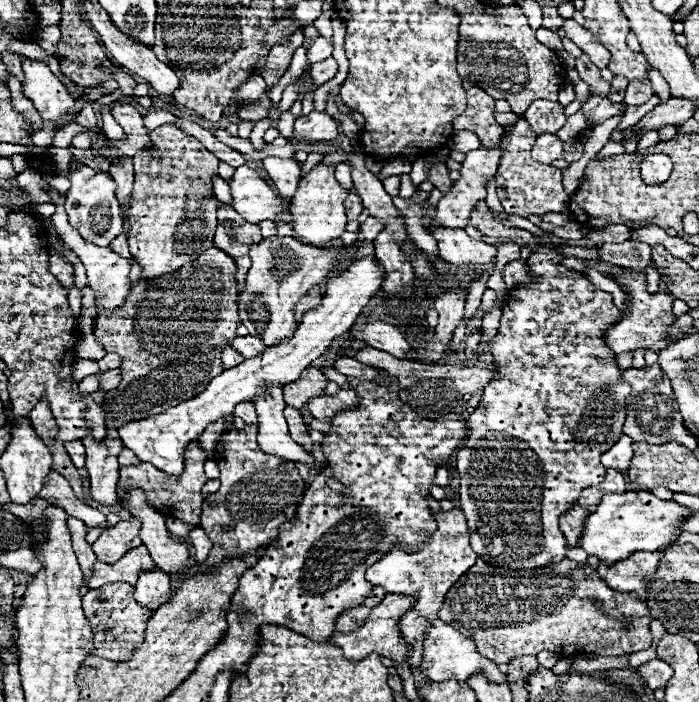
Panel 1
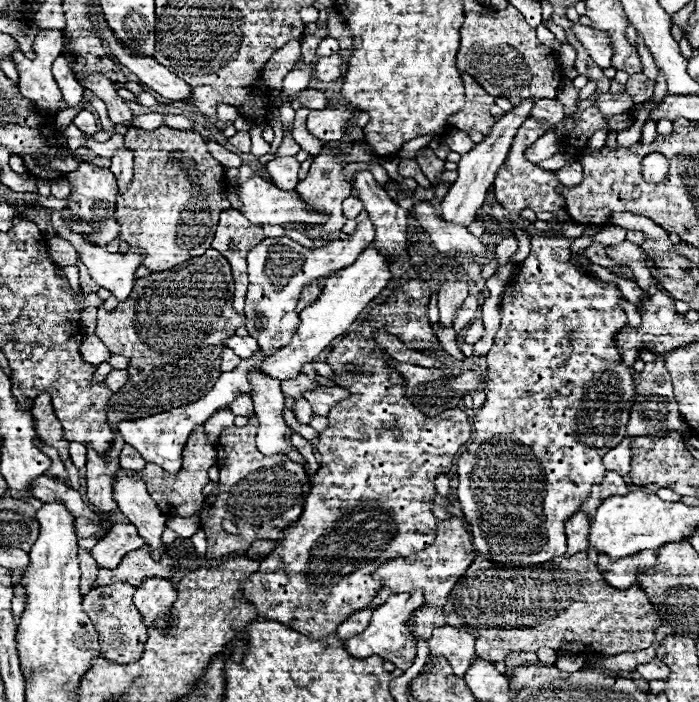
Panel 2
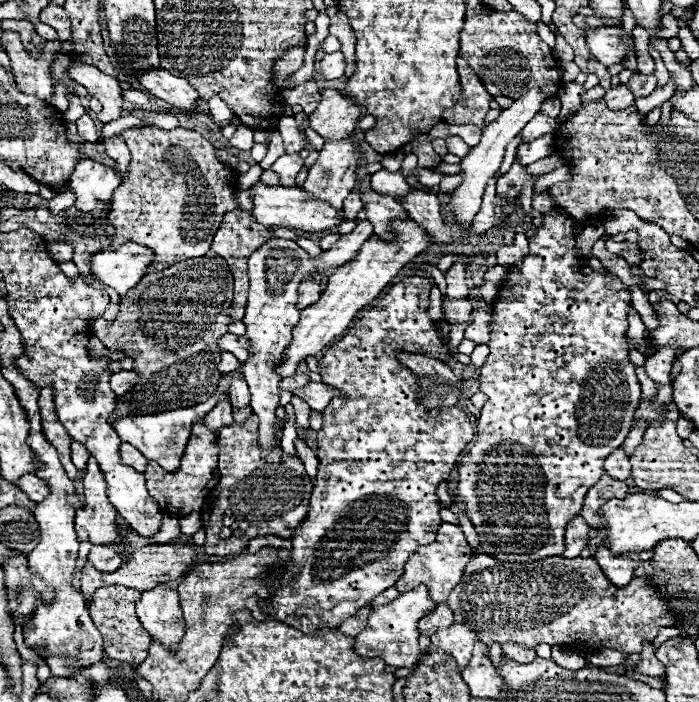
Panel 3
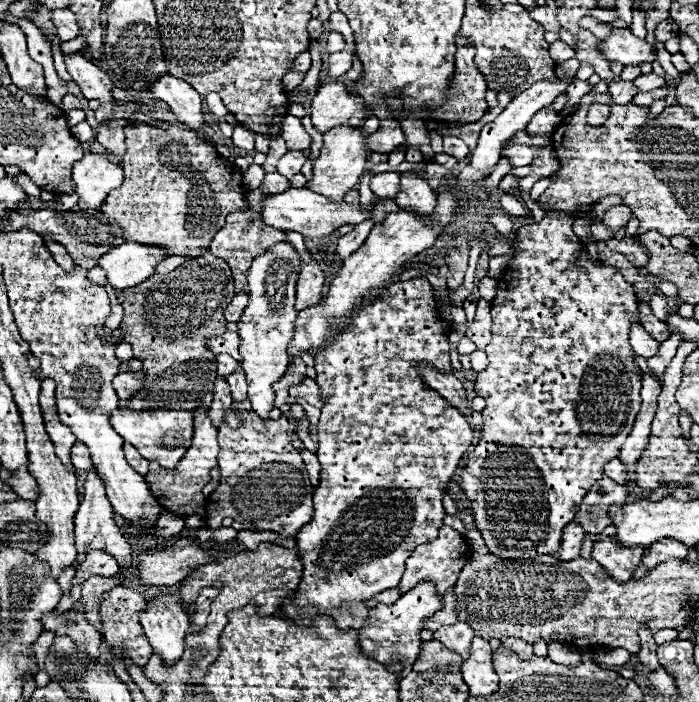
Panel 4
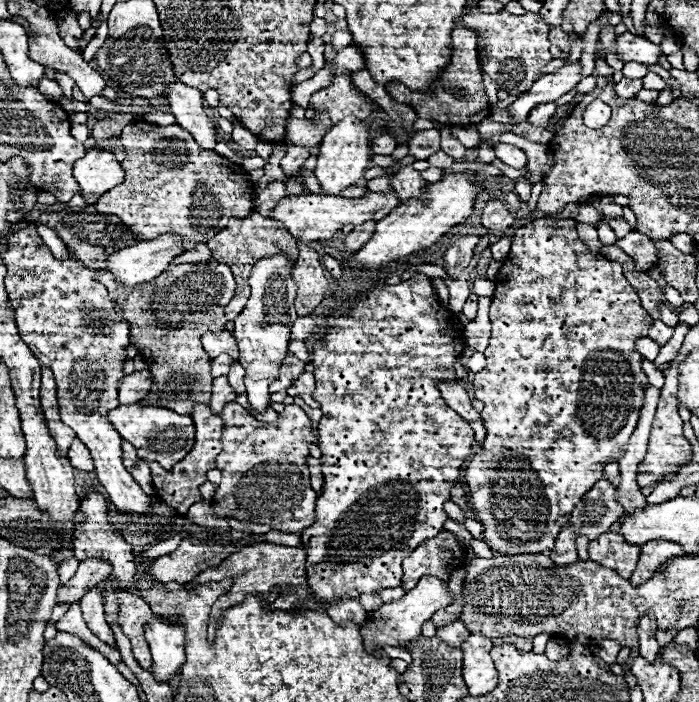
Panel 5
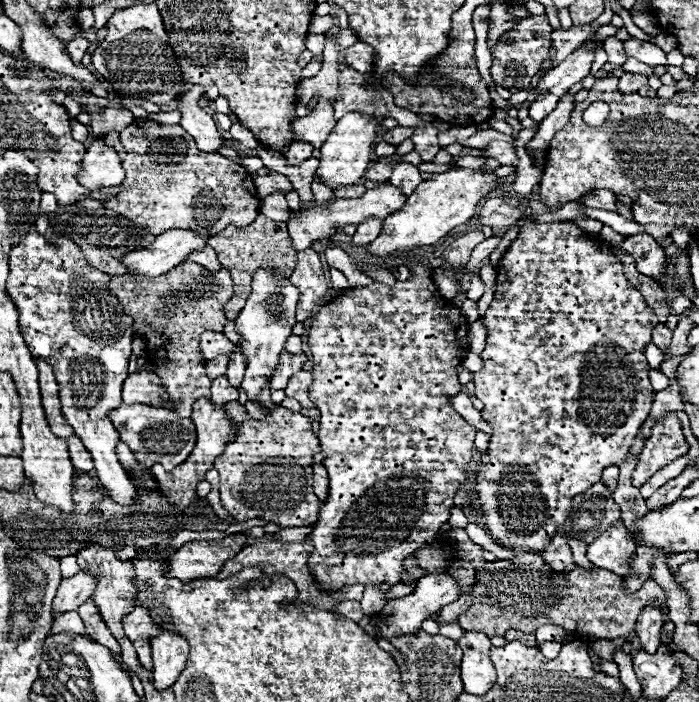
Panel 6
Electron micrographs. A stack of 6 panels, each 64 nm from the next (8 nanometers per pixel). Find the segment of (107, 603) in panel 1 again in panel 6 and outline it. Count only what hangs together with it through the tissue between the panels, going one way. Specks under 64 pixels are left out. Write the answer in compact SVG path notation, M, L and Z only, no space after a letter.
M138 602L134 604L134 610L128 612L122 618L122 626L126 636L132 640L136 652L138 652L138 660L144 668L152 670L152 652L150 652L150 638L158 634L158 628L154 626L148 608L140 606Z

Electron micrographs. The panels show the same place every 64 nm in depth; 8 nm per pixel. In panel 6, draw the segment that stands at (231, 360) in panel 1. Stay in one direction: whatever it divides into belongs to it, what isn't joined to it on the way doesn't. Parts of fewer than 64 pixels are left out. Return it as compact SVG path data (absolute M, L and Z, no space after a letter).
M218 356L218 358L214 358L214 360L208 360L205 364L207 376L210 376L210 378L224 376L226 366L228 366L228 356Z

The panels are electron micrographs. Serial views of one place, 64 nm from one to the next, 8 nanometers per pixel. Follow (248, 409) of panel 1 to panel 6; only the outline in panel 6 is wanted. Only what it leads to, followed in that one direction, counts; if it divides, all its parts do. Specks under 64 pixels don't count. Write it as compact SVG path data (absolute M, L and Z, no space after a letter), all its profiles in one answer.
M236 348L236 352L230 356L230 362L228 362L228 380L234 388L238 388L242 384L242 378L244 378L244 370L246 370L246 358L242 356L240 348Z

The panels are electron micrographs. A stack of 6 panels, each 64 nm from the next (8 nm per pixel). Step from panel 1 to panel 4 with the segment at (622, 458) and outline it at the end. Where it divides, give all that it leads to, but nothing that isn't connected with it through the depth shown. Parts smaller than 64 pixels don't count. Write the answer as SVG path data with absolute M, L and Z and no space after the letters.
M614 458L614 460L610 460L608 464L604 464L604 474L606 474L608 478L612 478L614 482L624 484L624 482L626 482L626 464L620 462L620 458Z

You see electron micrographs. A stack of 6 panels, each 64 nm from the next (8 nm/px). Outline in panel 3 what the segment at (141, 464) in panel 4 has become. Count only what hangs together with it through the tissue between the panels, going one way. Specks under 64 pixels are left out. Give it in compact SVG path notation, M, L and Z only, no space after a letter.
M124 442L120 446L120 458L122 458L122 464L136 468L138 472L144 472L148 466L148 460L136 448L132 448L130 444L124 444Z

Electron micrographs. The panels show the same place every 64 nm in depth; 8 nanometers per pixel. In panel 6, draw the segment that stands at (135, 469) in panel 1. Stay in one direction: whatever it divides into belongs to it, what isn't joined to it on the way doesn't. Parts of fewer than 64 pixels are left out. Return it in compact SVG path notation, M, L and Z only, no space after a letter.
M206 398L194 402L194 412L192 412L190 418L194 420L196 434L198 434L198 440L196 440L196 446L192 450L192 456L188 456L188 460L184 464L176 466L172 472L166 472L160 464L154 464L150 468L152 474L154 474L154 480L158 484L158 490L164 492L164 496L168 498L168 502L174 504L180 510L186 510L192 502L198 500L198 496L196 496L198 482L202 482L204 476L206 476L206 472L210 468L214 468L214 458L222 454L224 446L230 442L232 432L236 432L234 426L228 422L224 408L214 408L214 404L210 400L206 400Z

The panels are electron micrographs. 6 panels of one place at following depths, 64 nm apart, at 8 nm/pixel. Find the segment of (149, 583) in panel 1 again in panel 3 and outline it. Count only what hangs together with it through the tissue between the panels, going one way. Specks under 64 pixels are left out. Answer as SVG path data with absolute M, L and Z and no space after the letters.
M160 582L154 588L140 592L136 612L152 638L160 640L168 650L178 646L178 640L184 632L184 616L176 590Z

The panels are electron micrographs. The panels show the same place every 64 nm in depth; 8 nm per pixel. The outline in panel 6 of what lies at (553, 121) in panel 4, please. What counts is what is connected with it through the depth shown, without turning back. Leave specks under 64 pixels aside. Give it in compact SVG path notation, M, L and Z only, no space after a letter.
M542 94L542 96L540 96L536 102L532 102L532 106L528 108L530 118L540 124L540 122L556 108L556 104L558 104L558 98L556 98L556 96L552 96L552 94Z

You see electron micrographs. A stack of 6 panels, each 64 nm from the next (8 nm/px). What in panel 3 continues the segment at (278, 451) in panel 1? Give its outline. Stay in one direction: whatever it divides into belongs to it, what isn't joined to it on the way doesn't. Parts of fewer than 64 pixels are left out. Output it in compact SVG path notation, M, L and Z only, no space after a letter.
M368 220L358 222L358 226L342 236L338 242L332 244L332 248L324 250L320 256L310 256L306 250L302 250L294 240L284 238L272 238L266 244L262 244L252 256L248 258L248 276L250 276L250 290L248 290L248 304L246 304L246 316L242 322L246 324L246 336L250 340L250 356L242 364L244 378L250 386L252 394L252 412L260 418L258 426L258 448L264 452L272 452L278 442L278 426L276 426L276 408L280 406L280 376L274 372L274 366L278 364L280 356L288 348L292 340L292 328L298 324L298 308L296 308L296 294L298 286L304 280L304 276L310 276L318 270L336 270L338 266L348 264L348 260L354 260L360 246L374 234L372 224Z

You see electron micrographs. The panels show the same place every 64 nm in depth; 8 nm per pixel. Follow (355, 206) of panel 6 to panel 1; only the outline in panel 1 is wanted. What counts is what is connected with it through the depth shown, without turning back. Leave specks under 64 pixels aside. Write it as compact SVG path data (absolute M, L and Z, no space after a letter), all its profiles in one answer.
M238 166L228 180L232 194L232 208L250 224L262 220L280 220L280 212L288 212L290 200L280 198L250 166Z

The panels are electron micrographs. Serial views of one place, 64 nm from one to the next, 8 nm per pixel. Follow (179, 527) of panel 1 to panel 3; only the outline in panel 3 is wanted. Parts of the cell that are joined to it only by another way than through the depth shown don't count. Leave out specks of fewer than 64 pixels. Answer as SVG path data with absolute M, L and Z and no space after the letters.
M193 512L188 516L179 518L179 524L182 534L192 536L202 528L200 512Z

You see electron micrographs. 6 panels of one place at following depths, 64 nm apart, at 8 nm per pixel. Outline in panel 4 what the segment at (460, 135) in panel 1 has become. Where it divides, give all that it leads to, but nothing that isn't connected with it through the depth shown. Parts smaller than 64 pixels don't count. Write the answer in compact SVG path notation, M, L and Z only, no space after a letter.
M444 136L444 152L454 156L454 158L458 158L458 160L464 160L470 150L468 150L468 146L460 138L456 138L456 136Z

